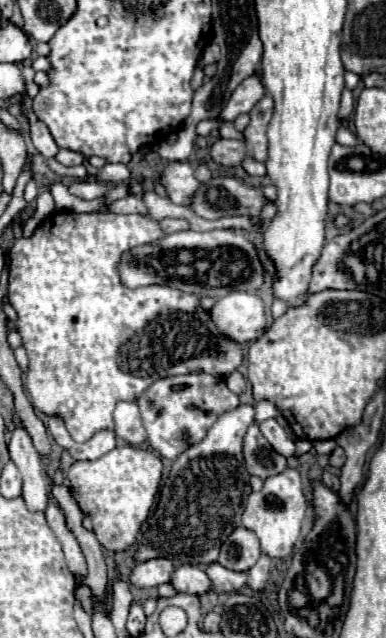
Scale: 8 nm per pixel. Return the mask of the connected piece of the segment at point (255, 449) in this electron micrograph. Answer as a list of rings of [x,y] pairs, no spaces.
[[[251,424],[245,434],[243,456],[245,456],[245,466],[249,474],[255,474],[263,480],[287,468],[287,460],[269,446],[269,442],[265,440],[257,424]]]

